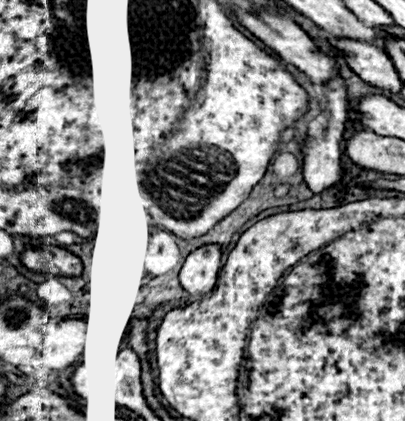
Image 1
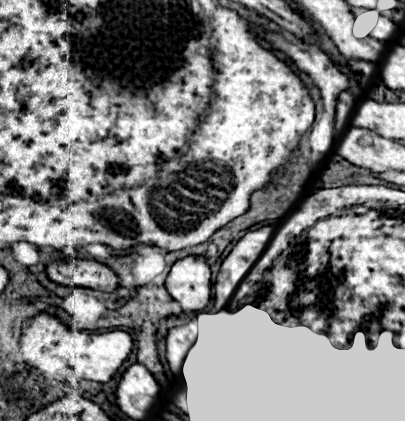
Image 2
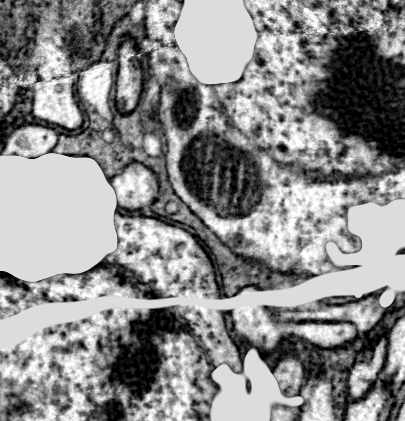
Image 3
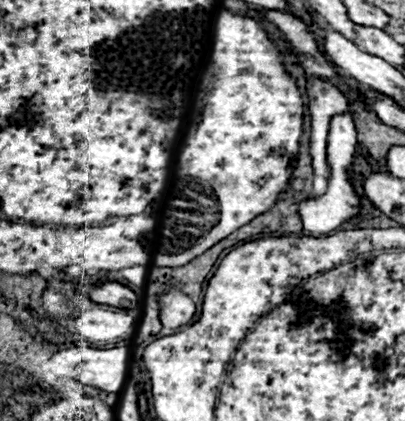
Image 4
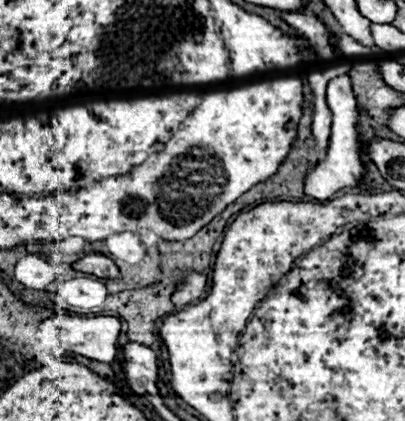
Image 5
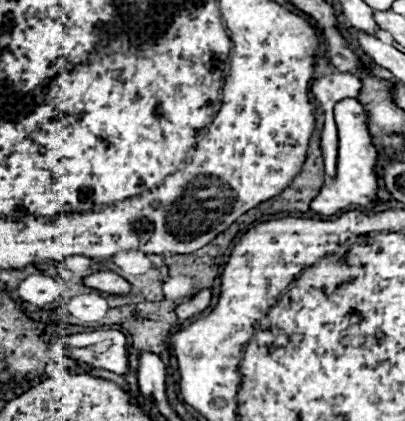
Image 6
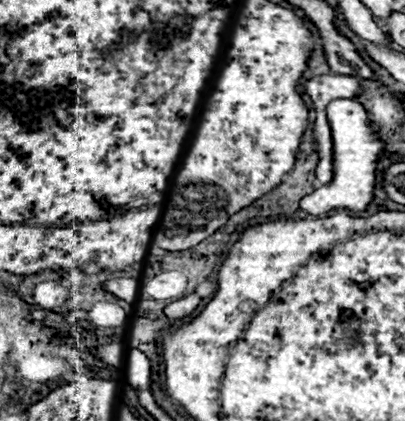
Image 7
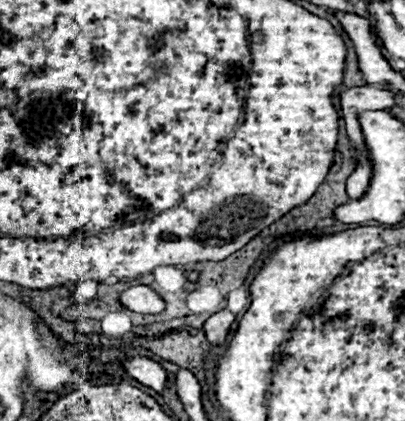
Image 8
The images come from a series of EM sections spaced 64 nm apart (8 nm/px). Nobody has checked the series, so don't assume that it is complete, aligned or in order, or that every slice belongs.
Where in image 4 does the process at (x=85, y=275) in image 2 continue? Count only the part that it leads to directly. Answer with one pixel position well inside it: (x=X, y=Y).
(x=110, y=293)

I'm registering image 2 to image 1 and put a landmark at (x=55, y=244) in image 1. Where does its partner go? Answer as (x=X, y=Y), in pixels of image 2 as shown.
(x=80, y=253)

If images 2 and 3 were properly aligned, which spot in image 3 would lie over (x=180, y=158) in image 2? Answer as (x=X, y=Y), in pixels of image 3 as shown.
(x=261, y=147)

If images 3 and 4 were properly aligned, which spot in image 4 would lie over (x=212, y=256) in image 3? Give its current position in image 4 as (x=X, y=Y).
(x=254, y=234)

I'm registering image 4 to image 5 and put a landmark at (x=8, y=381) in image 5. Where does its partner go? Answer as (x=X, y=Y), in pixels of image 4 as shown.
(x=27, y=411)

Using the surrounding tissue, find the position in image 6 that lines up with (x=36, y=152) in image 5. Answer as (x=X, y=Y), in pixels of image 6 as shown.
(x=42, y=175)

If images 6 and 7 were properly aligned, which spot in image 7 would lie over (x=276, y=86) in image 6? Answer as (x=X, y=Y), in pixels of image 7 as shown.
(x=255, y=81)

